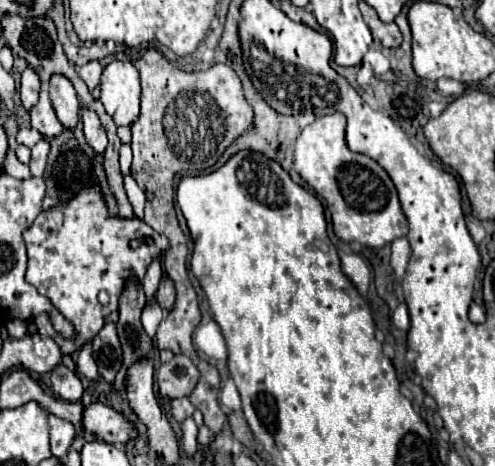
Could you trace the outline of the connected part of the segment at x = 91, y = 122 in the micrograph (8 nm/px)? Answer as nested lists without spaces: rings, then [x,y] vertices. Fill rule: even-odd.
[[[84,110],[82,112],[82,124],[84,124],[84,134],[86,134],[86,142],[96,150],[96,152],[104,152],[106,148],[106,132],[98,120],[98,116],[92,110]]]

